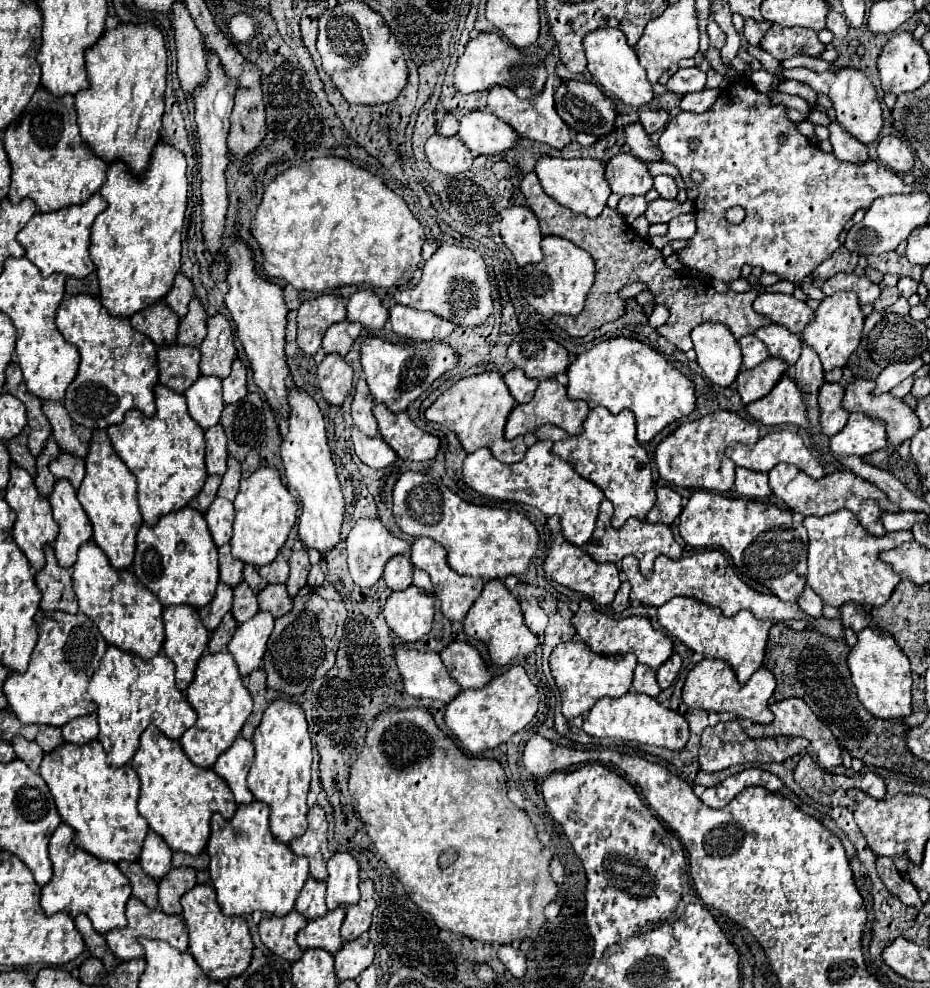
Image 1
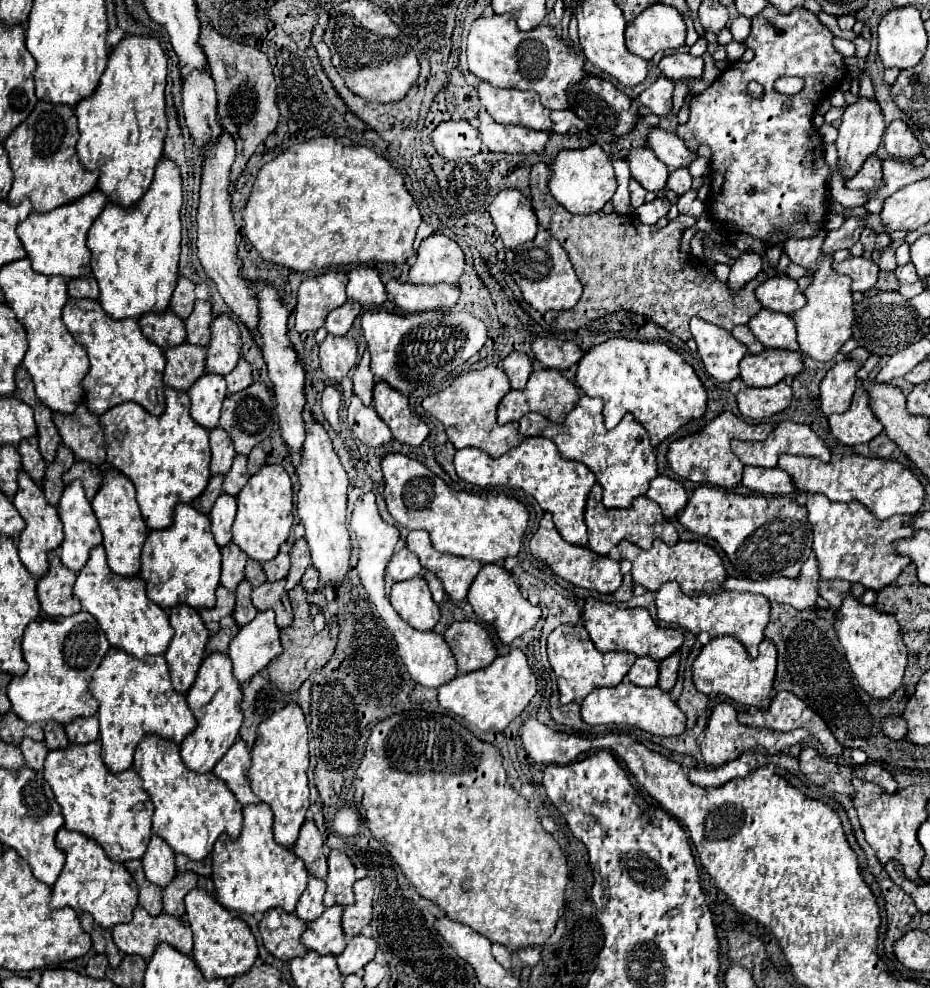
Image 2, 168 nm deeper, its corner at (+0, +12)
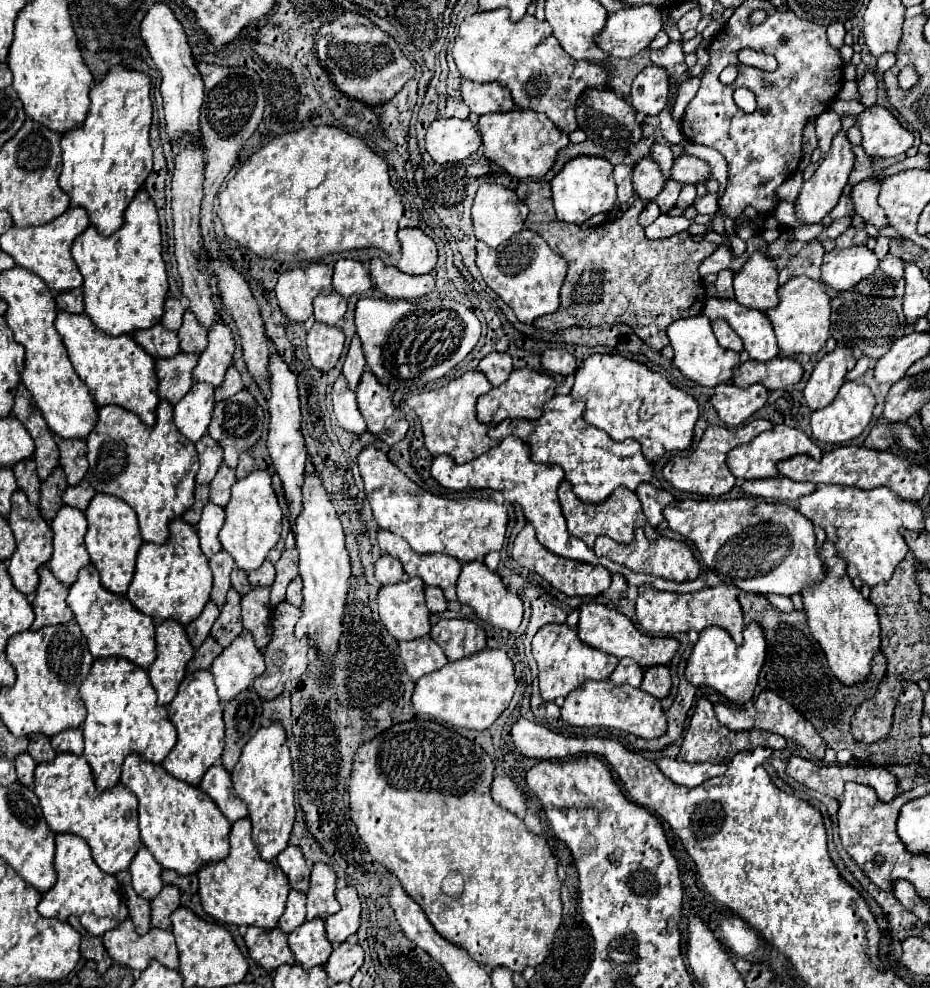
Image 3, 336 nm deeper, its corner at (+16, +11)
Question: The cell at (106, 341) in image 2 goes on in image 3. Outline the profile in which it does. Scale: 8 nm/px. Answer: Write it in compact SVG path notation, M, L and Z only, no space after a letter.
M58 311L54 325L68 349L76 373L88 385L94 403L98 403L98 407L120 405L136 413L148 427L152 427L156 423L154 411L158 405L154 359L132 339L132 335L106 335L94 327L86 313L68 315L68 311Z

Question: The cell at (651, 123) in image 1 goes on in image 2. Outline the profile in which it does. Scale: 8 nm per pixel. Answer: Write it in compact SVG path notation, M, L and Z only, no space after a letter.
M658 76L658 80L638 96L638 100L646 108L650 108L652 114L666 116L672 110L672 94L674 94L674 80Z

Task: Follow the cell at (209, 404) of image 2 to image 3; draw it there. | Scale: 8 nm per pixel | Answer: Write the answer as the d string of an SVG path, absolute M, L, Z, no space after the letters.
M196 383L174 405L174 423L186 439L196 443L208 429L212 409L214 409L214 387L208 383Z

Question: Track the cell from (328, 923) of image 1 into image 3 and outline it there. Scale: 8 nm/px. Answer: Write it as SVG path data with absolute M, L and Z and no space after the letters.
M312 919L302 923L296 931L288 935L288 945L296 961L306 969L324 965L332 953L332 945L328 943L324 931L324 919Z

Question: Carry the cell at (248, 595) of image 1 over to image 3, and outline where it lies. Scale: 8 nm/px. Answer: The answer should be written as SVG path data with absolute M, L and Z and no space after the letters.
M230 589L226 595L226 603L220 609L220 617L212 625L210 635L222 645L230 645L236 635L242 631L242 619L240 619L240 593L236 589Z

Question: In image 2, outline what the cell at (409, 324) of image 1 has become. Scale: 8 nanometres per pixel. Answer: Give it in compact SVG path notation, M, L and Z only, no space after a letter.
M388 280L388 294L394 294L394 302L406 314L426 312L426 310L450 310L458 302L458 286L456 284L410 284Z

